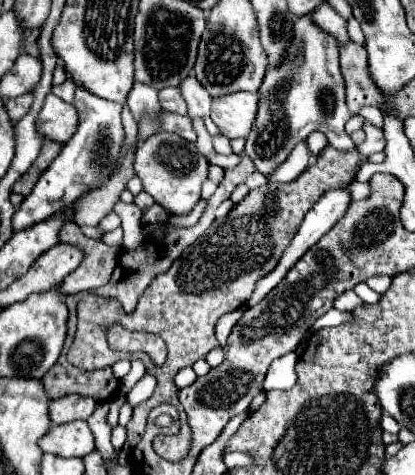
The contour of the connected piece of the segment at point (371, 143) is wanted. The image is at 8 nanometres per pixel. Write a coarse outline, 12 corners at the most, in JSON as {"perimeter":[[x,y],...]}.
{"perimeter":[[364,119],[366,141],[358,145],[362,157],[384,151],[384,135]]}

